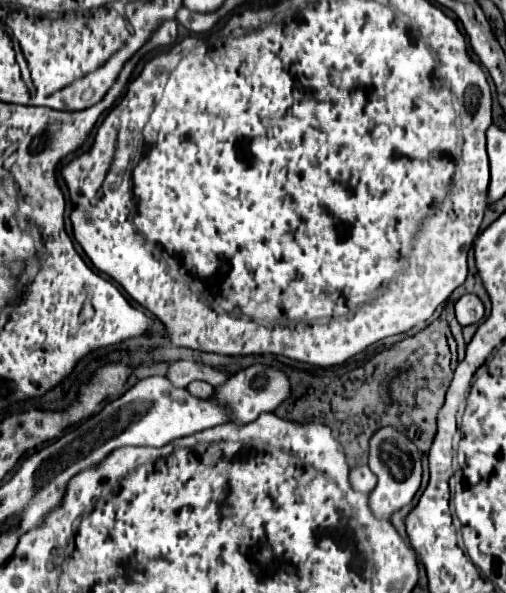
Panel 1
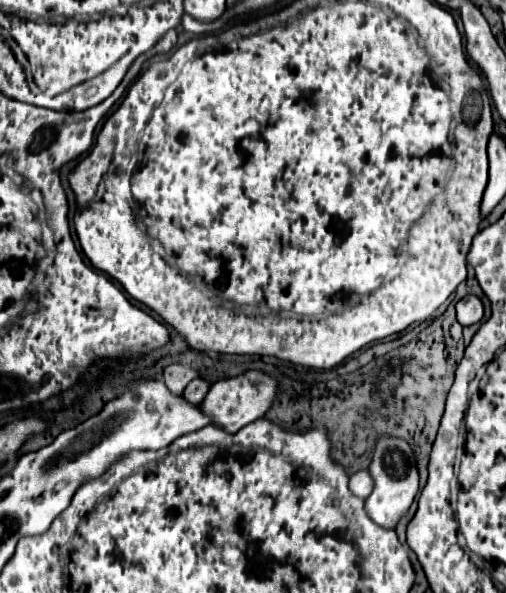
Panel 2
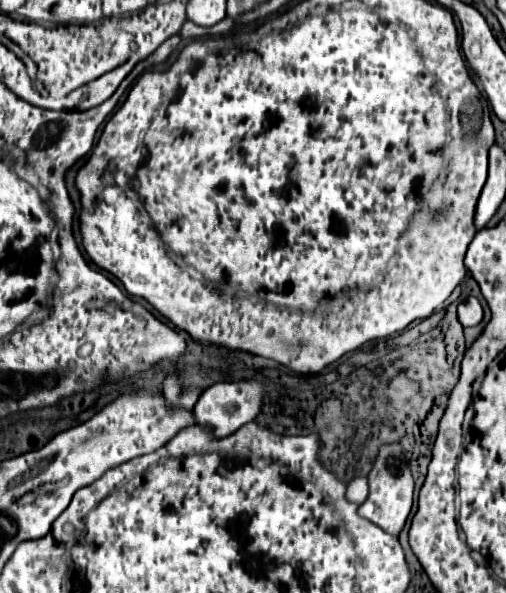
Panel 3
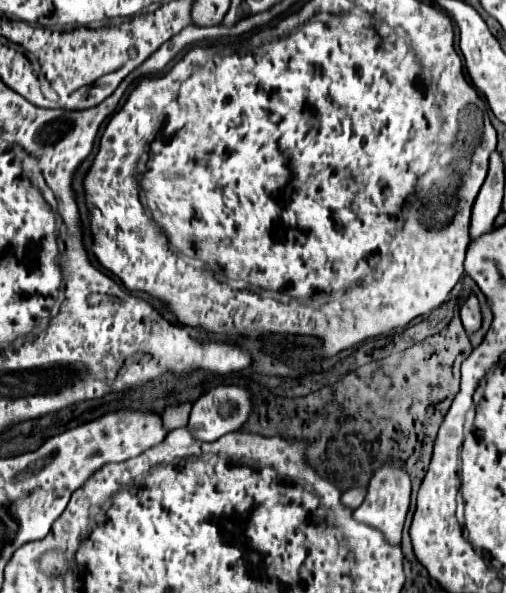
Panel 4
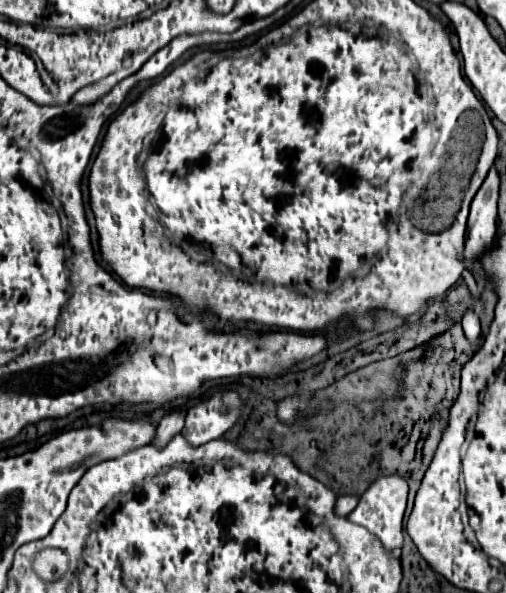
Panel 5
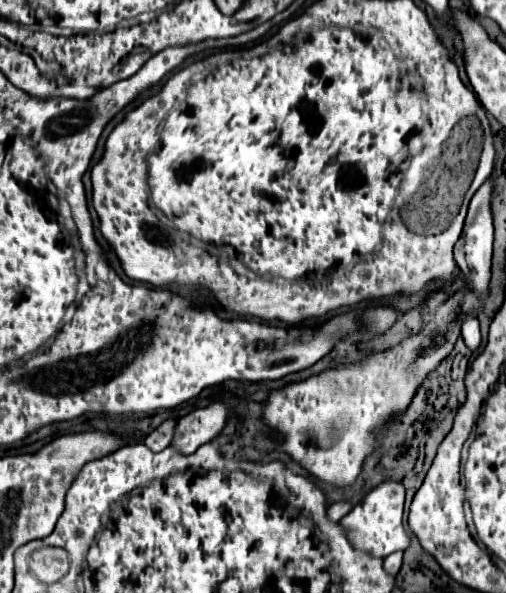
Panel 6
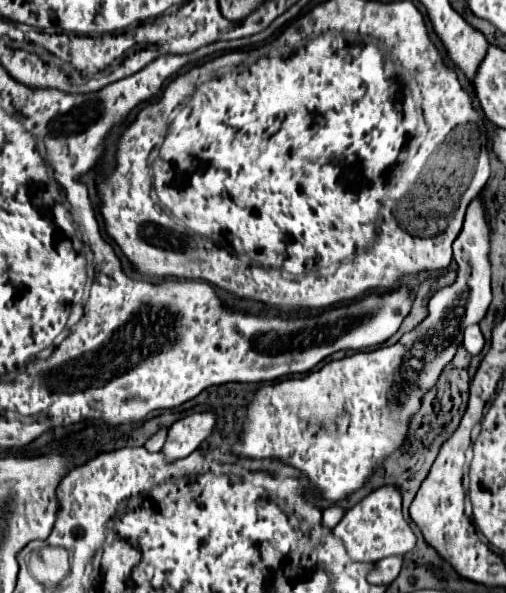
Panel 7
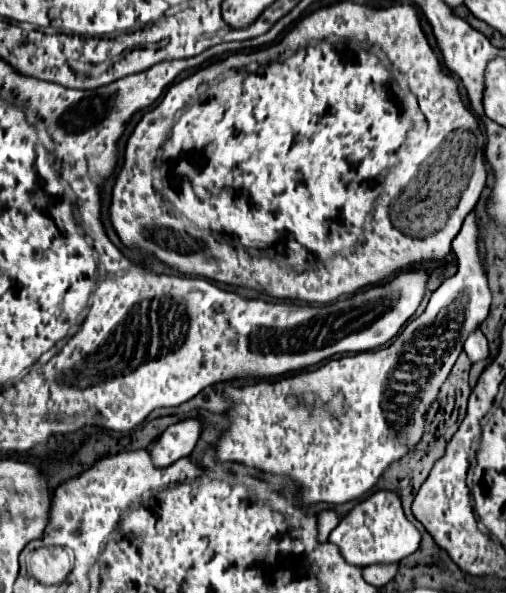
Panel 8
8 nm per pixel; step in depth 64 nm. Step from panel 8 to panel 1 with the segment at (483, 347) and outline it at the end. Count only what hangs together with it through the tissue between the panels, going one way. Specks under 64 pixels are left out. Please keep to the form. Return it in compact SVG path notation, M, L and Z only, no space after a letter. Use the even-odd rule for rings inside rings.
M464 294L458 302L456 302L456 318L460 322L460 326L468 326L468 324L476 324L480 322L484 316L484 306L480 302L478 296L474 294Z

